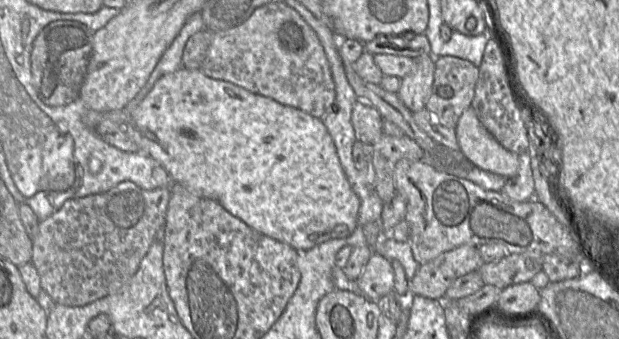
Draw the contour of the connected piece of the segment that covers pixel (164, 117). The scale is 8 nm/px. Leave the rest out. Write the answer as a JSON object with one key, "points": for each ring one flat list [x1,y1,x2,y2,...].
{"points":[[182,66,177,71,157,80,151,91,132,112,131,123,134,128,134,139,139,148,138,152,150,156,156,164,161,165,169,174,171,182,184,186,199,197,219,202,230,214,260,234,286,243,297,251,305,251,328,240,347,238,357,227,360,200,346,178,332,137,321,118,280,104,269,97,254,94,231,82,210,78,201,70,189,70]]}

